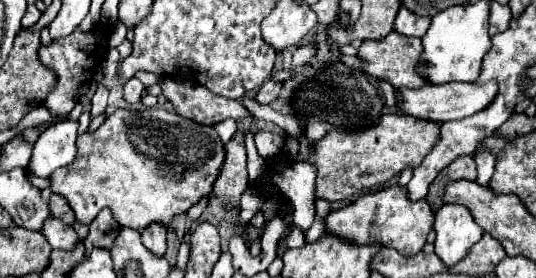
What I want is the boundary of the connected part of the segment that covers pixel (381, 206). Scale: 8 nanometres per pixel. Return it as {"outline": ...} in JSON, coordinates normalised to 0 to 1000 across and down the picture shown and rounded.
{"outline":[[[744,662],[677,698],[659,734],[621,755],[610,777],[610,835],[629,827],[632,849],[651,849],[651,863],[666,863],[666,878],[722,878],[722,892],[737,892],[752,921],[771,921],[789,899],[808,806],[812,763],[804,734],[797,719],[763,719],[759,669]]]}

